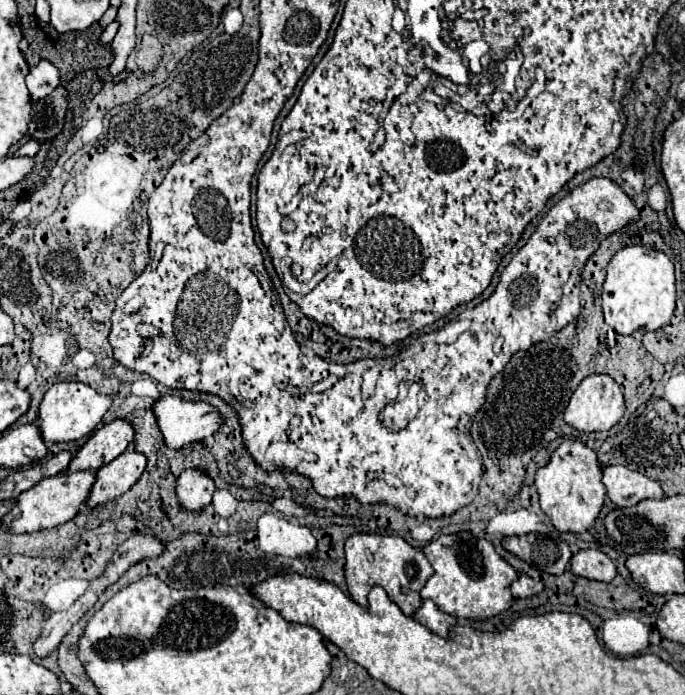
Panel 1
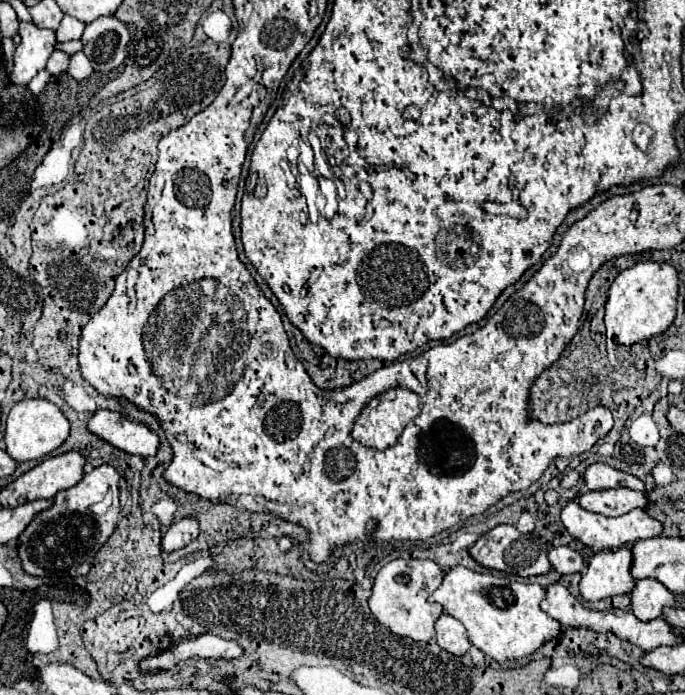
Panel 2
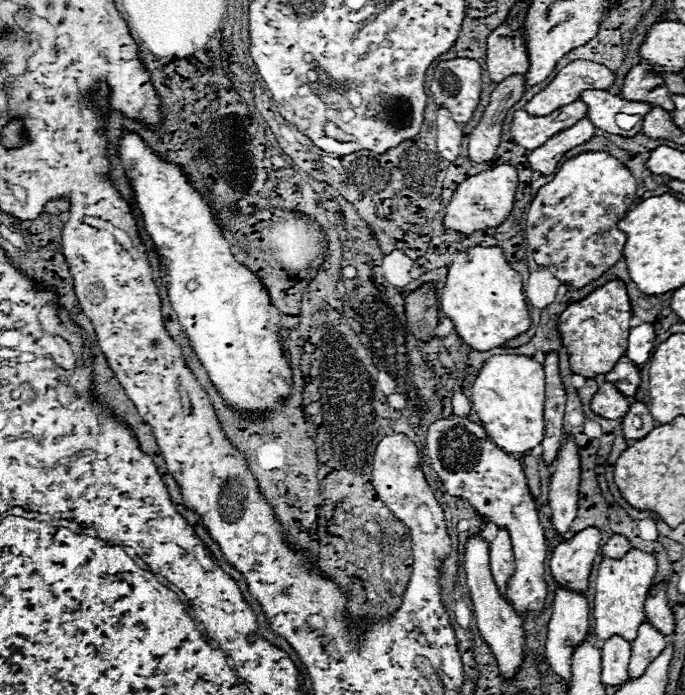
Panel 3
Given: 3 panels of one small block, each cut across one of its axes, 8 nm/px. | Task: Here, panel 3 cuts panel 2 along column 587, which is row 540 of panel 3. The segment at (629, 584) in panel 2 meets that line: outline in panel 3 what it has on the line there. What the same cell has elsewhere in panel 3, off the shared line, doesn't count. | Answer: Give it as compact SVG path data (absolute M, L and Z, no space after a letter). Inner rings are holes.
M586 528L572 538L560 542L548 562L554 582L570 592L584 594L588 590L588 578L594 564L594 556L600 548L598 528Z

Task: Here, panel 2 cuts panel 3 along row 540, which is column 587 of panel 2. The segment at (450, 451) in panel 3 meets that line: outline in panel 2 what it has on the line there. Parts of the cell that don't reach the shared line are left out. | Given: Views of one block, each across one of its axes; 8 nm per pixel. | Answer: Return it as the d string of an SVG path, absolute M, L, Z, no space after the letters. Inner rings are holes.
M574 500L566 504L566 508L562 510L562 522L568 528L568 532L578 538L580 542L584 542L586 546L594 548L594 550L606 550L606 548L620 548L628 542L636 542L640 538L656 538L662 534L664 526L660 520L652 518L644 508L634 508L624 516L618 518L610 518L610 516L602 516L602 514L594 514L588 512L584 508L580 508Z

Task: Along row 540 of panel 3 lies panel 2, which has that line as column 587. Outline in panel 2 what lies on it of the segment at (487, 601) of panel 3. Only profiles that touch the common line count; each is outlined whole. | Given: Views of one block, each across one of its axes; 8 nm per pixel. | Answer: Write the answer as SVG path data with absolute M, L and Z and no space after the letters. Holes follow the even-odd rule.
M590 464L584 472L584 482L588 486L588 490L606 490L606 488L616 488L616 486L624 486L630 490L644 490L644 482L638 480L636 476L630 476L626 472L614 470L608 464Z

